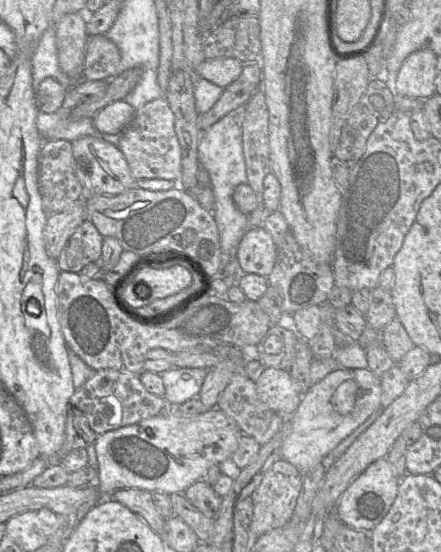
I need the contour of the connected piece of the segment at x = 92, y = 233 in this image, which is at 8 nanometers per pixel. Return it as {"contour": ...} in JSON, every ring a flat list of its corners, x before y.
{"contour":[[84,220,56,260,60,272,80,273,89,263,100,261,103,241,104,237,91,220]]}

